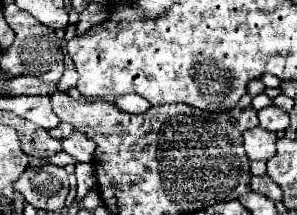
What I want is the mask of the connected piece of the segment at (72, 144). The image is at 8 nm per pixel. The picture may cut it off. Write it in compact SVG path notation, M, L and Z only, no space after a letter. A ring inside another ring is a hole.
M74 132L62 140L62 150L68 152L70 156L74 156L78 162L92 162L94 142L88 140L84 134Z

